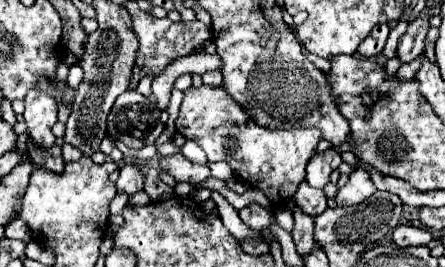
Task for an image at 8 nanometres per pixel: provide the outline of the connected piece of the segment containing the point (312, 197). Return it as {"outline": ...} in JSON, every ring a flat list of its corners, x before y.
{"outline":[[303,180,295,192,295,198,299,200,297,204,301,206,303,212,307,212,309,216,317,216,319,212,325,212,327,208,327,196,325,192,319,188,311,188,311,184,307,184,307,180]]}

